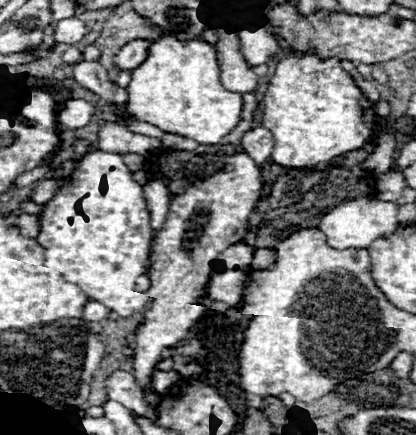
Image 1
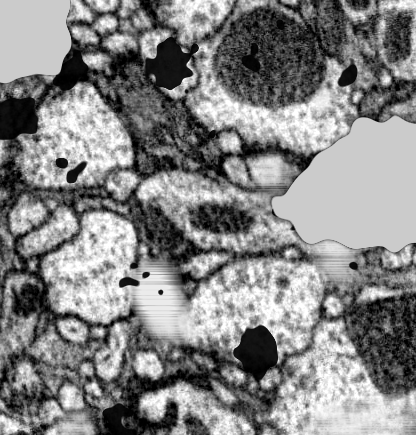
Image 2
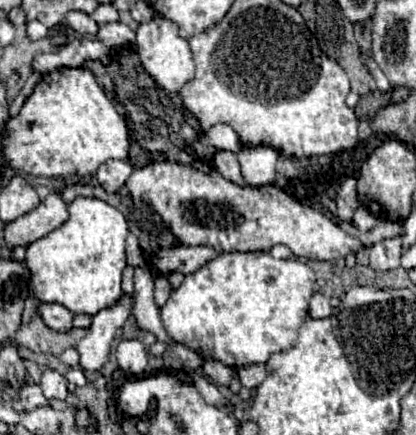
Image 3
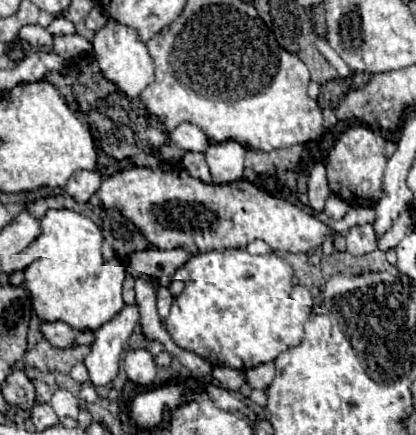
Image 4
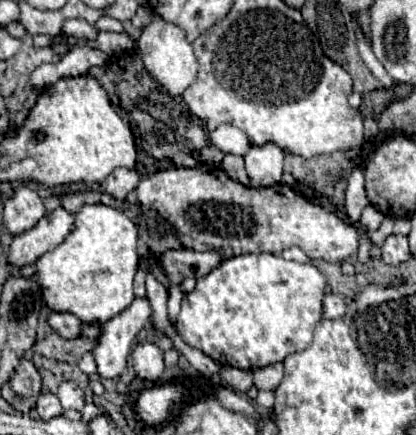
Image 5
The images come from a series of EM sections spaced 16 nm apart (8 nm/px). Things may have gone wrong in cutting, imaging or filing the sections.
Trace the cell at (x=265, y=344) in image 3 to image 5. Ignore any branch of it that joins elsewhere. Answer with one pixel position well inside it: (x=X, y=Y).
(x=254, y=310)

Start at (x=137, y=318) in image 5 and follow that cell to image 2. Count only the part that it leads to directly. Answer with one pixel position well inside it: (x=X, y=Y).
(x=109, y=361)

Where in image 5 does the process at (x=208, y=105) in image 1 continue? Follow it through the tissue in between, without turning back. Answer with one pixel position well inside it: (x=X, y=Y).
(x=91, y=273)

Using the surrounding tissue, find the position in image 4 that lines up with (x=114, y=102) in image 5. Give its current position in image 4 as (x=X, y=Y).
(x=72, y=105)

